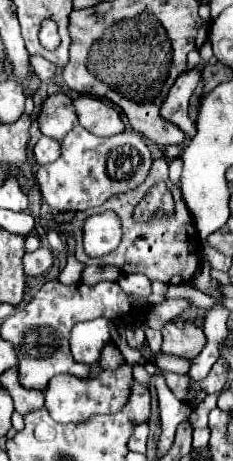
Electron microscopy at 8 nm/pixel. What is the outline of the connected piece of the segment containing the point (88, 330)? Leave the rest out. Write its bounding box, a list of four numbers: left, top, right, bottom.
[70,318,110,368]

